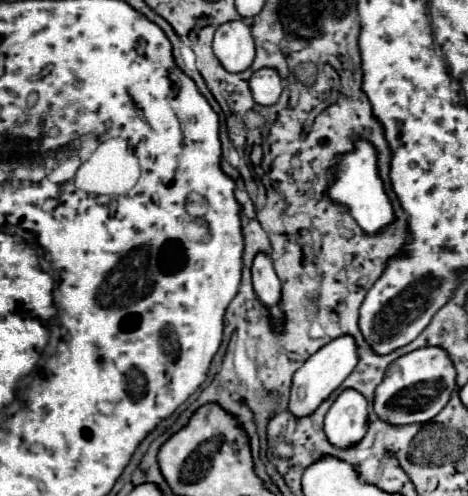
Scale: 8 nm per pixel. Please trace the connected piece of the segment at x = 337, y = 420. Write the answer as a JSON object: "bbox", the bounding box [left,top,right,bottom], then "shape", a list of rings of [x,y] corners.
{"bbox":[325,388,369,448],"shape":[[[355,388],[339,392],[325,416],[325,434],[331,444],[347,448],[359,442],[367,432],[369,402]]]}

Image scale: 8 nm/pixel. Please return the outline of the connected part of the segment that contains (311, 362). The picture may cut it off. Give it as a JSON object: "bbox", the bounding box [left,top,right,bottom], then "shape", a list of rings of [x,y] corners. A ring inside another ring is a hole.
{"bbox":[289,334,359,416],"shape":[[[345,334],[345,336],[339,336],[337,340],[331,340],[329,344],[325,344],[299,368],[299,372],[295,372],[289,412],[295,416],[311,414],[353,372],[357,362],[359,362],[359,356],[357,356],[357,344],[355,344],[353,336]]]}

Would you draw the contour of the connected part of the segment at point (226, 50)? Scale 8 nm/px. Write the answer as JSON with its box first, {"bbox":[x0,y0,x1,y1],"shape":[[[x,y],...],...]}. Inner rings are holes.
{"bbox":[213,22,255,72],"shape":[[[225,22],[217,28],[213,52],[227,72],[243,72],[253,64],[255,44],[249,26],[243,22]]]}

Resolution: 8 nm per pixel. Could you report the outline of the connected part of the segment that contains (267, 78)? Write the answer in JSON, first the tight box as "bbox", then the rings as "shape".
{"bbox":[249,68,283,106],"shape":[[[261,68],[261,70],[253,72],[249,86],[251,86],[255,102],[261,106],[275,104],[283,92],[283,80],[279,78],[277,70],[273,70],[273,68]]]}

